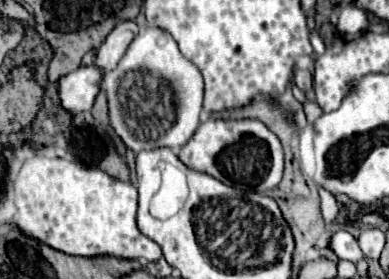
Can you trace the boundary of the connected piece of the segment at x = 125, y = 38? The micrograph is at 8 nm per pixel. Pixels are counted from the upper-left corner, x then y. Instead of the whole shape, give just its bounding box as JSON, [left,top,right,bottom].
[94,21,138,71]

